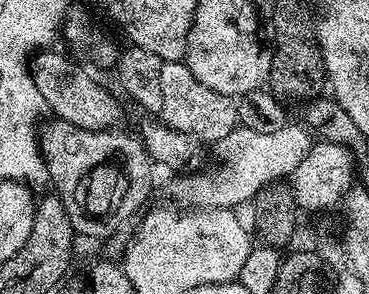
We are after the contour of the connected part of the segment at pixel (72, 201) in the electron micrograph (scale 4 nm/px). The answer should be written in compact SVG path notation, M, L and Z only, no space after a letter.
M49 119L49 124L42 128L38 136L38 144L42 149L47 179L52 179L54 194L66 206L66 214L70 214L70 222L81 237L93 236L96 240L104 240L116 232L116 227L123 220L128 220L148 200L152 192L153 161L143 143L135 135L127 136L121 130L95 132L82 130L65 120Z

